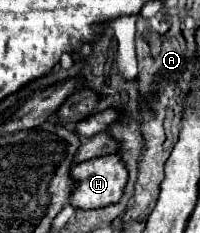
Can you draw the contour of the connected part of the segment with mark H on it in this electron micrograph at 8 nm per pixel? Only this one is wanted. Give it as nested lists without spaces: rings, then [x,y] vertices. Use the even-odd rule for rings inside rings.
[[[105,155],[105,157],[99,157],[97,161],[85,161],[77,167],[73,167],[69,177],[71,177],[71,181],[73,179],[77,181],[75,189],[71,191],[69,205],[75,209],[81,209],[81,211],[87,211],[87,209],[99,209],[99,207],[117,203],[121,199],[121,193],[125,189],[125,181],[127,181],[127,169],[125,169],[125,165],[121,165],[121,161],[117,161],[117,157]]]

